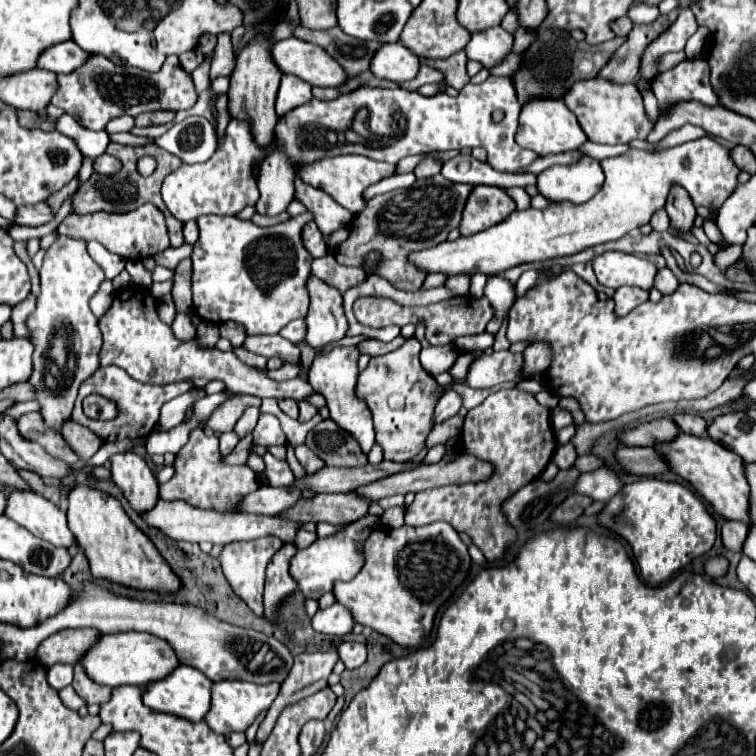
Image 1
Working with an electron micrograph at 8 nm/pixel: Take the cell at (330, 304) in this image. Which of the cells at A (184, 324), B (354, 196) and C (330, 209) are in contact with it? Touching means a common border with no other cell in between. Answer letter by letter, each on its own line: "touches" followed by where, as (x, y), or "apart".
A: apart
B: apart
C: apart

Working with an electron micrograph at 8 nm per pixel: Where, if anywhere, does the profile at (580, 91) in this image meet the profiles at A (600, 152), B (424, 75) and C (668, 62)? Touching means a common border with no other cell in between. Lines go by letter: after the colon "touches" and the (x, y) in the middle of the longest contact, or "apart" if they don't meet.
A: touches (606, 143)
B: apart
C: apart

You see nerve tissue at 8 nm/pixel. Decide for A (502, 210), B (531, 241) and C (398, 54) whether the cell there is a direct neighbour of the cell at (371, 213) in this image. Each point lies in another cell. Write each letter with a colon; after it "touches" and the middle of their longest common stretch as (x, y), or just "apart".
A: touches (464, 207)
B: touches (420, 250)
C: apart

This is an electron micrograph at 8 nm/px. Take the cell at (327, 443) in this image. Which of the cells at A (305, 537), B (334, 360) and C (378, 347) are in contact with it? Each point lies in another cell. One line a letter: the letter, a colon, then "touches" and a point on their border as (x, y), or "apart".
A: apart
B: touches (349, 436)
C: apart

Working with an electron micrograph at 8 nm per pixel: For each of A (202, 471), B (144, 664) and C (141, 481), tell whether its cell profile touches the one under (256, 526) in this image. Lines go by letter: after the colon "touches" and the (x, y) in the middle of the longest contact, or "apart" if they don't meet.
A: touches (197, 507)
B: apart
C: touches (151, 509)

